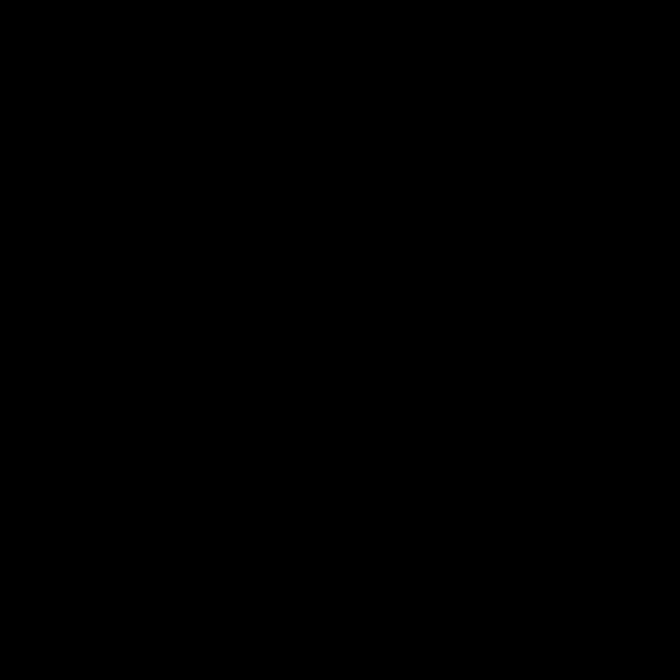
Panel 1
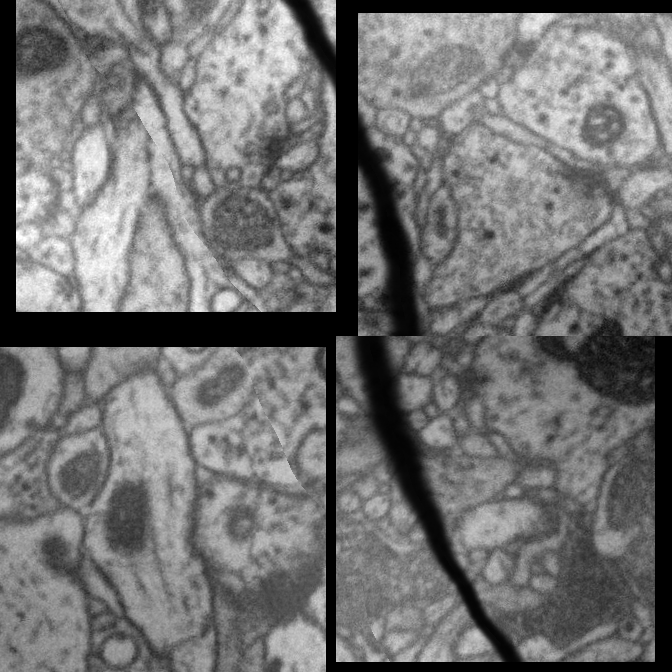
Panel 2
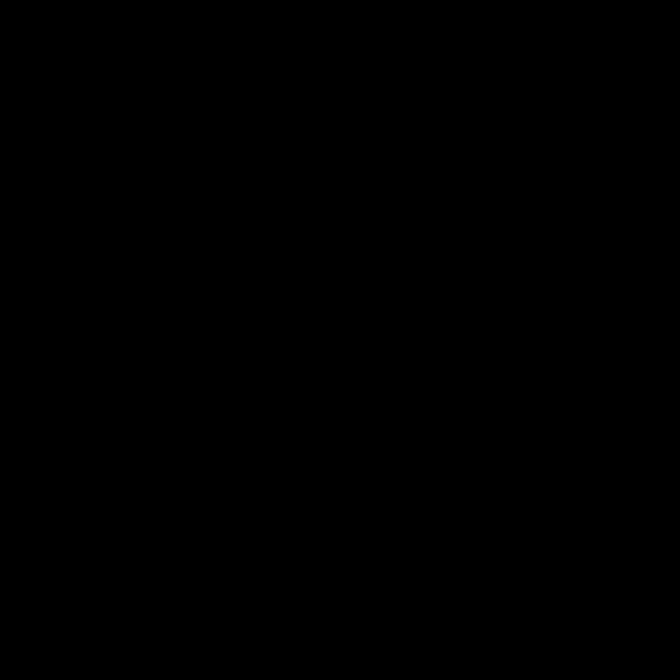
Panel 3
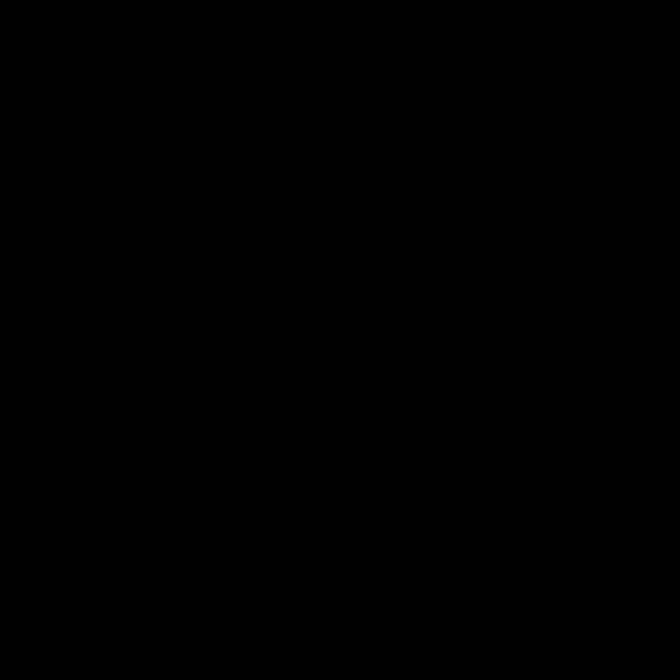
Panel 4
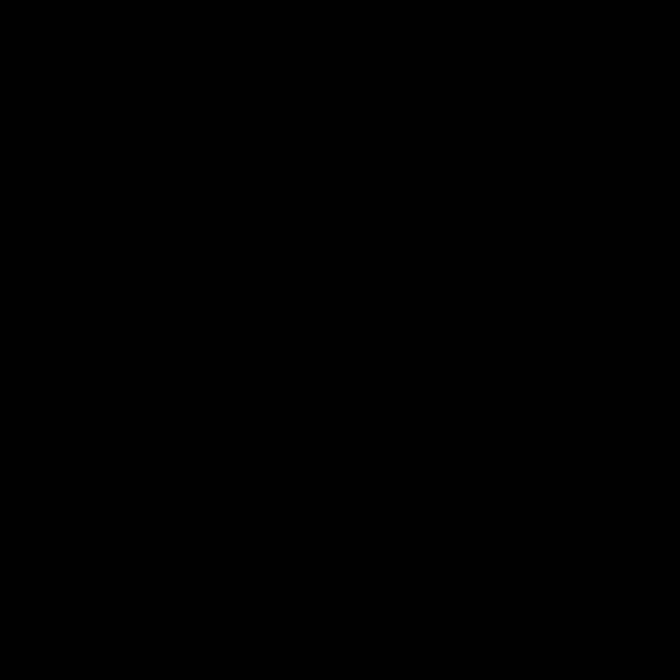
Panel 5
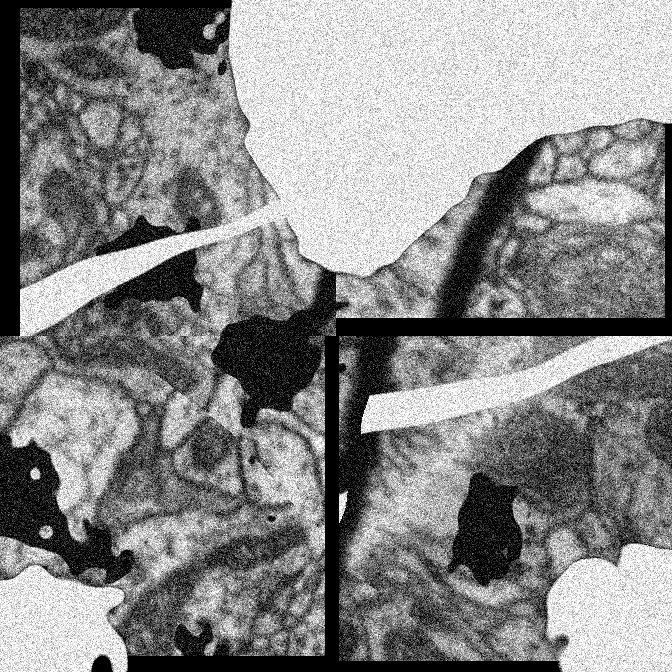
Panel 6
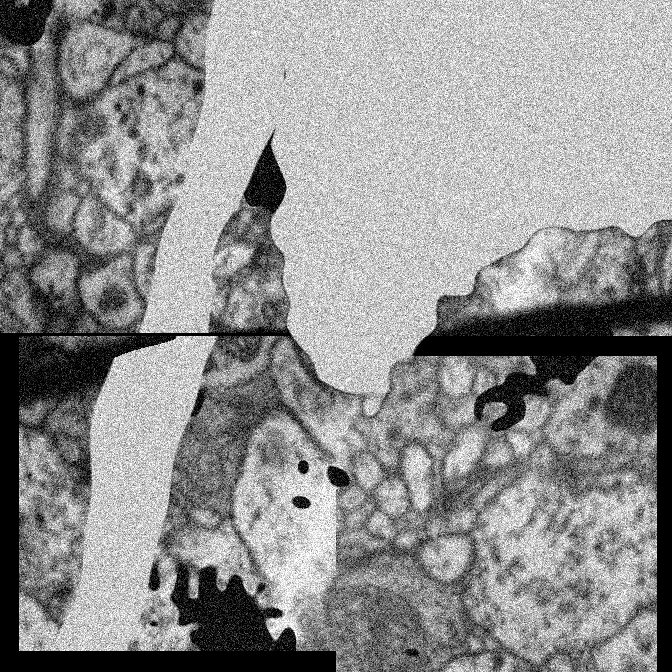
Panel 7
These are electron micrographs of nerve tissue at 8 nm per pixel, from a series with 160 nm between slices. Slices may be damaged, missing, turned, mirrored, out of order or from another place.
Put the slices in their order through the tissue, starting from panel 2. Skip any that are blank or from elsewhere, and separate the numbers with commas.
2, 7, 6

